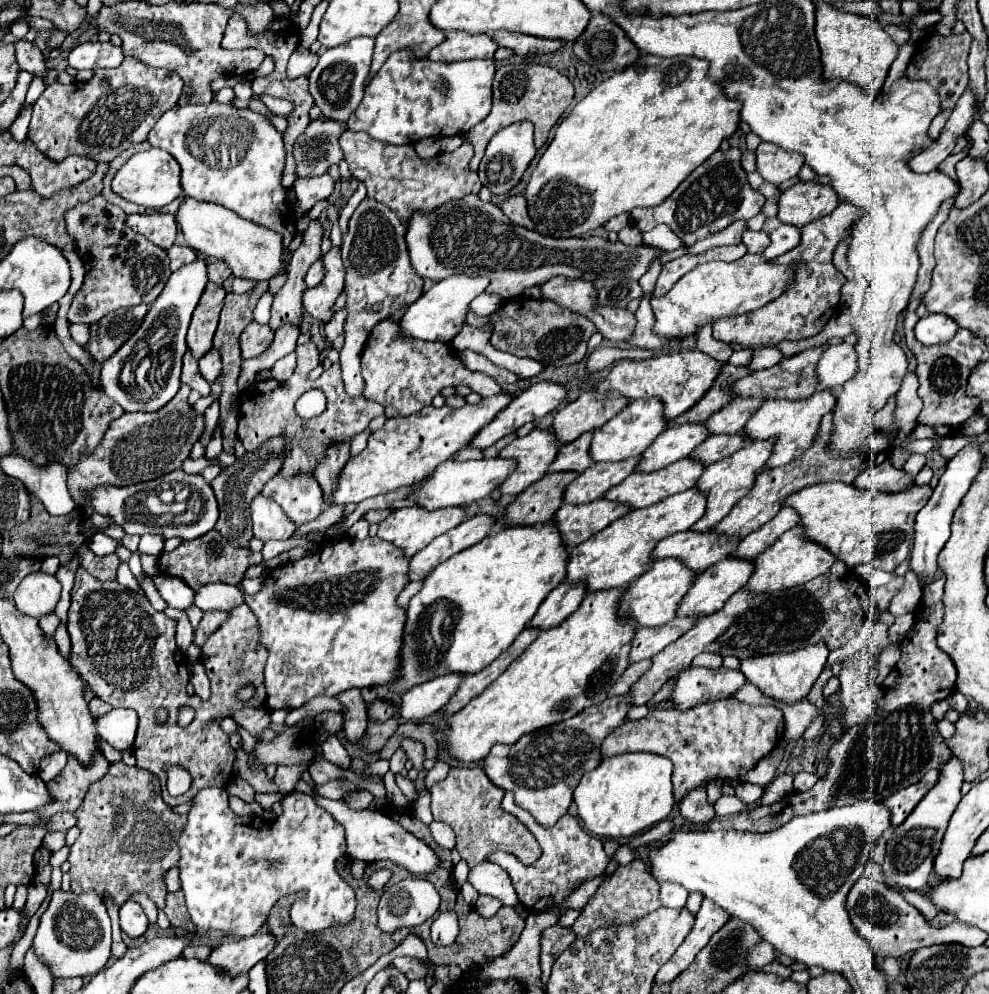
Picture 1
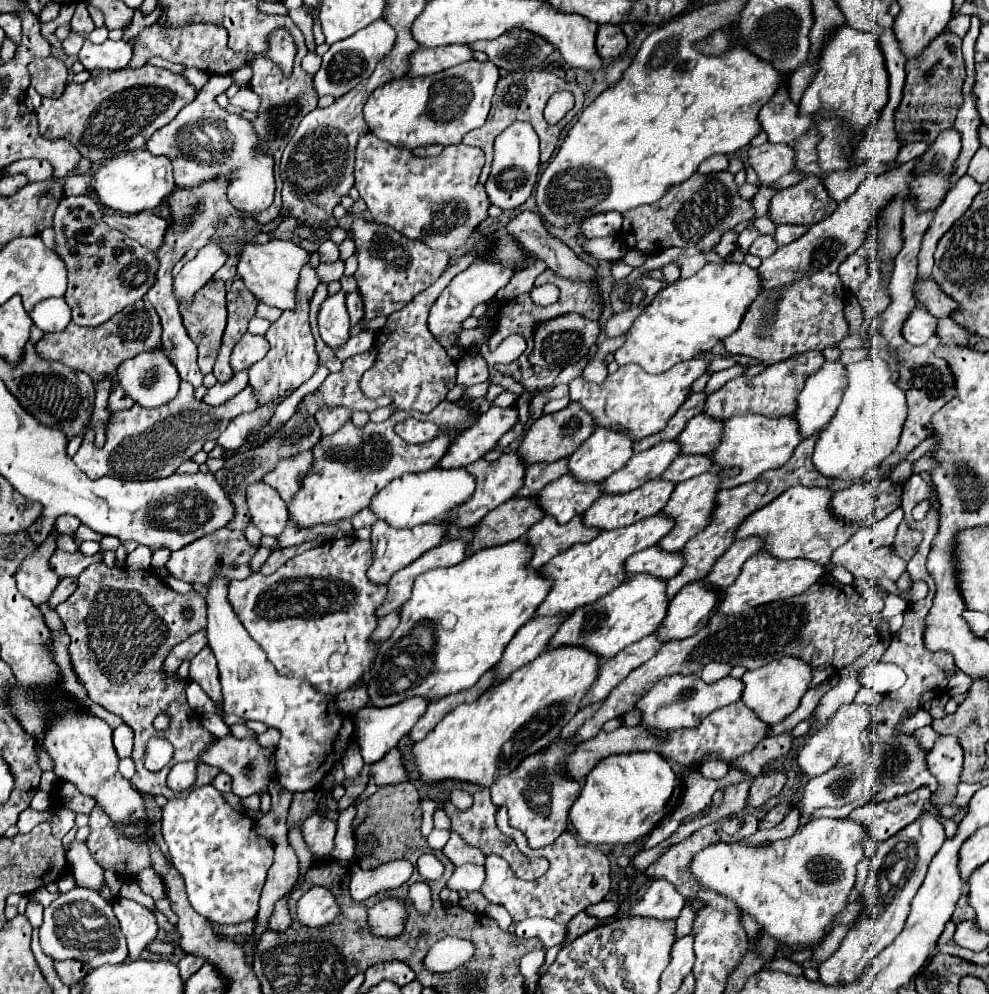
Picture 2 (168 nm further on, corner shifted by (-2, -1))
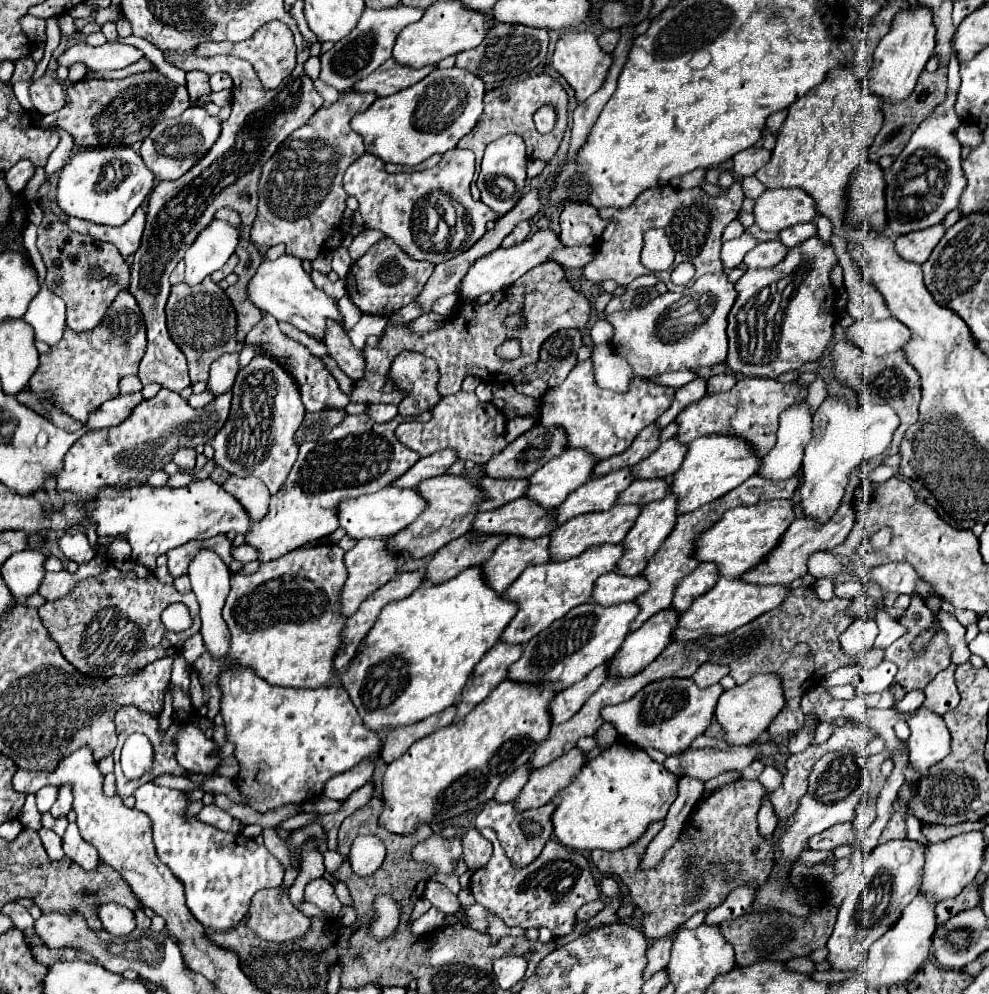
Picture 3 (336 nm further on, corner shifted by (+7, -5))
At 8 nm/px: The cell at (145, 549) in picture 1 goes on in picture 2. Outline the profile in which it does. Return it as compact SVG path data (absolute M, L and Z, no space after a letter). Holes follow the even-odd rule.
M139 545L133 553L129 553L125 567L129 567L129 569L149 569L151 557L153 557L153 551L145 549L145 545Z

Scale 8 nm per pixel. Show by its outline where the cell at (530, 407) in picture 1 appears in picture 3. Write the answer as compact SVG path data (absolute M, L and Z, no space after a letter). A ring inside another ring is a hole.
M438 451L434 455L422 457L414 467L410 467L400 479L396 479L392 485L400 489L414 489L418 483L430 477L444 475L446 469L454 463L454 451Z

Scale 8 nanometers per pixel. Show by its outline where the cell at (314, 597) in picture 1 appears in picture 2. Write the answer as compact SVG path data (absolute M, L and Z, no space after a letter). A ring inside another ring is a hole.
M347 535L347 537L341 537L341 539L329 539L329 541L325 541L323 545L315 547L315 549L311 549L311 551L305 551L303 555L297 555L297 557L289 559L283 567L279 567L279 569L277 569L273 575L269 575L269 577L265 577L263 573L251 573L251 575L249 575L247 579L243 579L243 581L231 581L231 583L229 583L229 601L233 603L233 609L235 609L237 617L241 619L243 627L249 631L251 639L253 639L255 643L259 643L259 647L267 653L269 661L275 665L275 669L277 669L279 675L283 675L283 677L293 677L293 679L303 679L303 681L311 683L311 685L313 685L319 693L323 693L323 695L339 695L339 693L349 691L351 687L355 687L355 685L363 679L363 675L371 671L373 661L375 661L375 655L377 655L377 649L379 649L379 643L371 641L371 633L373 633L375 627L377 627L377 615L375 615L375 611L377 611L379 603L383 603L385 597L387 597L387 585L377 585L377 583L373 583L373 581L367 579L367 569L369 569L371 563L373 563L373 551L371 551L371 549L373 549L371 541L361 541L361 539L357 539L355 535Z

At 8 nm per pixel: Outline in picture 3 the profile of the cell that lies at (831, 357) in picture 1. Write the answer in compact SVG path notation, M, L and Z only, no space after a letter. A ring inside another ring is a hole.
M806 403L788 407L780 415L780 427L776 431L776 445L762 457L758 475L764 479L780 481L790 479L802 465L804 447L812 437L812 415Z

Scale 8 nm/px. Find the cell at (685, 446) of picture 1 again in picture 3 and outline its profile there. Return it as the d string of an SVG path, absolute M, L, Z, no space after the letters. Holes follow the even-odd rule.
M632 469L614 471L604 477L594 477L580 485L560 507L554 511L554 521L558 525L566 523L568 519L582 515L582 513L594 513L594 511L608 511L616 497L632 483L630 477Z

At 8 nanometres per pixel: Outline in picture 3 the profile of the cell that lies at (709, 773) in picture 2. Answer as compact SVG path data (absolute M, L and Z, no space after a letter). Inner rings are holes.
M774 743L733 747L728 751L704 748L690 749L682 755L672 755L664 761L664 767L676 777L696 777L696 779L712 779L724 771L738 770L750 765L750 761L758 757L772 757L776 751Z

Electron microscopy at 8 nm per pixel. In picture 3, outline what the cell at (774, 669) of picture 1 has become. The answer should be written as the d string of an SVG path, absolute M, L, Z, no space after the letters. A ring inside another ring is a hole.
M754 675L750 683L744 683L744 687L734 687L730 691L724 691L718 707L716 707L716 721L724 729L724 741L732 747L740 745L752 745L760 733L768 729L772 719L782 711L784 707L784 695L782 695L782 683L776 675Z

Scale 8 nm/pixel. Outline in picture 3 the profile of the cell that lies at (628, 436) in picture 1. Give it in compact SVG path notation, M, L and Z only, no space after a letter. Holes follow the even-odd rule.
M562 451L558 457L550 459L546 465L542 465L530 479L528 479L528 491L524 497L534 501L536 505L544 509L558 507L572 491L576 491L582 483L586 483L592 477L592 469L596 463L590 463L590 455L584 451Z

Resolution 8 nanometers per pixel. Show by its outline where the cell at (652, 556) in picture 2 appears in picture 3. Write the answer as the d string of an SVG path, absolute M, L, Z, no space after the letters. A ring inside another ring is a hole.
M610 571L596 579L588 603L596 603L602 607L618 605L624 601L632 601L642 591L646 591L646 587L648 587L648 583L640 575L638 577L622 577L622 575L614 575L614 571Z

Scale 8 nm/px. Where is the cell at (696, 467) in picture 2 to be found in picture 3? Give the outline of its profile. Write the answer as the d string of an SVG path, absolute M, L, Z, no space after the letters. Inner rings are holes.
M642 479L632 481L626 491L622 491L616 499L616 505L632 503L632 505L646 505L650 501L664 499L668 493L668 481L664 479Z

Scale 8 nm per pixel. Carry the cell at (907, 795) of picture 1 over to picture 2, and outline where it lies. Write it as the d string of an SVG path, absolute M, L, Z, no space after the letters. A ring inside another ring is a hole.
M919 787L919 789L915 789L915 791L907 793L907 795L899 795L899 797L891 799L891 801L867 803L867 805L863 805L863 807L859 807L859 809L853 809L853 811L849 813L849 817L855 819L855 821L859 821L859 823L867 823L867 827L869 827L869 837L871 837L875 843L883 843L885 839L893 837L893 835L899 833L903 827L907 827L909 823L913 823L913 821L915 821L915 819L917 819L923 812L930 812L937 816L941 823L943 823L947 835L957 833L957 823L953 819L937 814L930 805L927 805L927 801L929 801L929 793L931 793L929 787Z

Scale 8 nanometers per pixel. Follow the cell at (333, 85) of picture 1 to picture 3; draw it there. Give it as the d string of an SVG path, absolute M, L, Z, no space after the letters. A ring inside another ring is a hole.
M398 5L398 7L390 7L390 9L368 9L366 7L358 25L344 39L340 39L330 51L322 53L320 79L324 83L336 87L338 91L350 89L358 79L368 77L374 69L378 69L384 61L390 59L390 53L392 53L398 33L406 25L420 21L424 13L426 13L426 9L410 7L410 5Z

